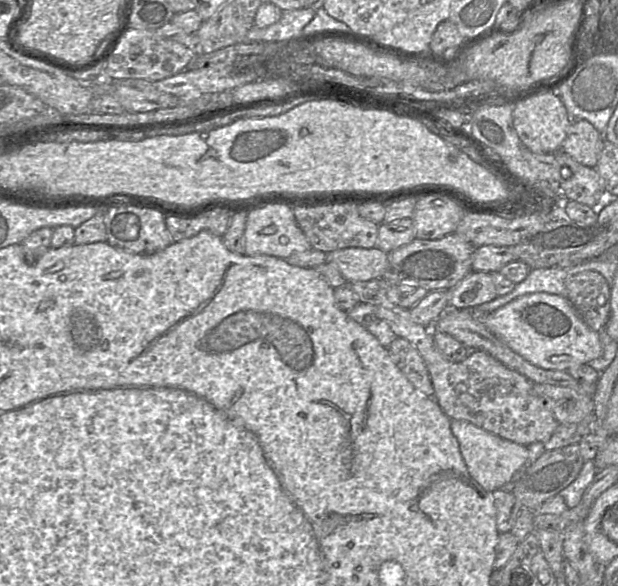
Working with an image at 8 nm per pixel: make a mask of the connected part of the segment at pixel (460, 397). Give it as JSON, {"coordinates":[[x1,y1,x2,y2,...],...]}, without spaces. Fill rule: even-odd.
{"coordinates":[[376,306,376,316,378,320,387,321,396,336,407,340,417,349,428,369,434,388,434,399,451,420,467,421,489,433,523,446,544,443,559,426,567,424,561,423,554,416,545,398,532,392,531,384,526,377,506,367,486,352,472,350,465,360,454,363,446,359,437,349,432,328,415,323,411,319,409,309]]}

